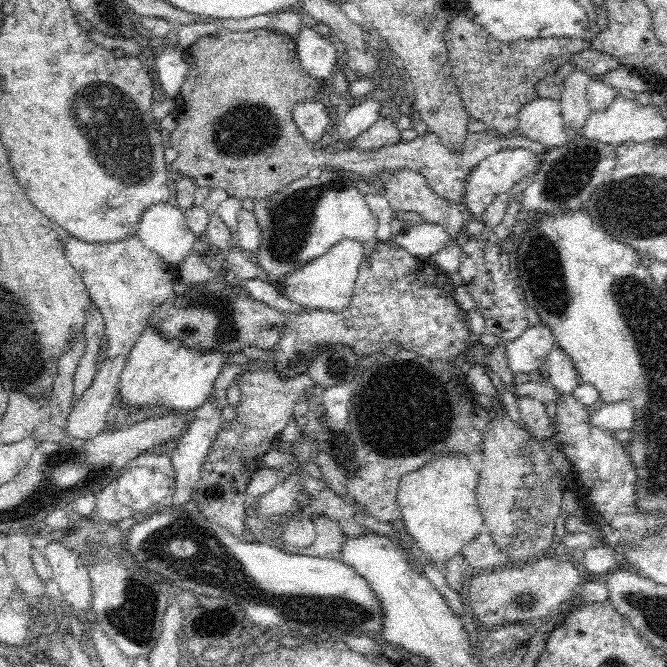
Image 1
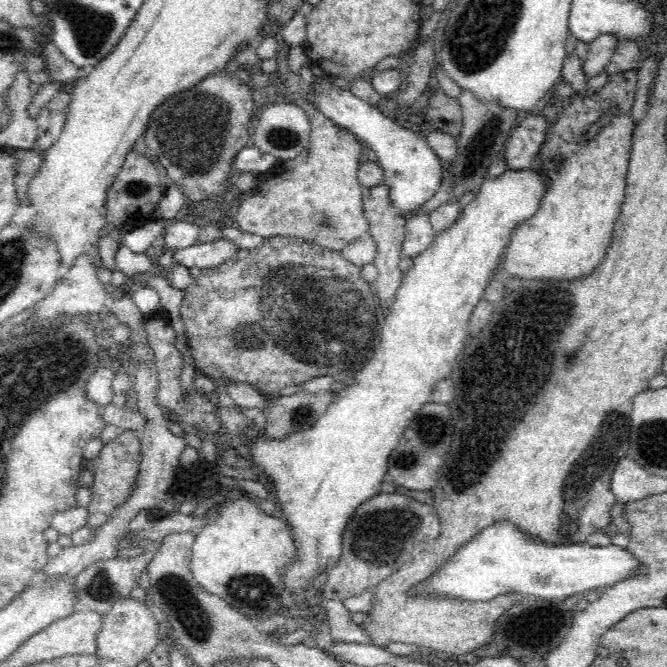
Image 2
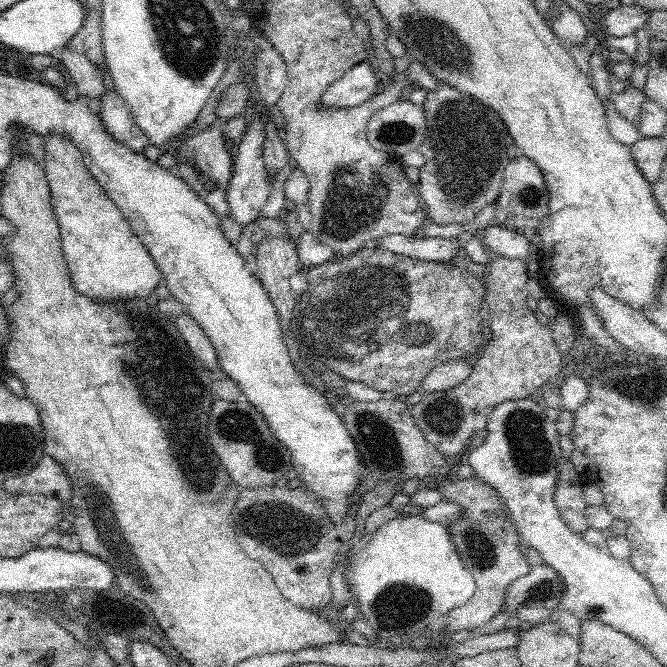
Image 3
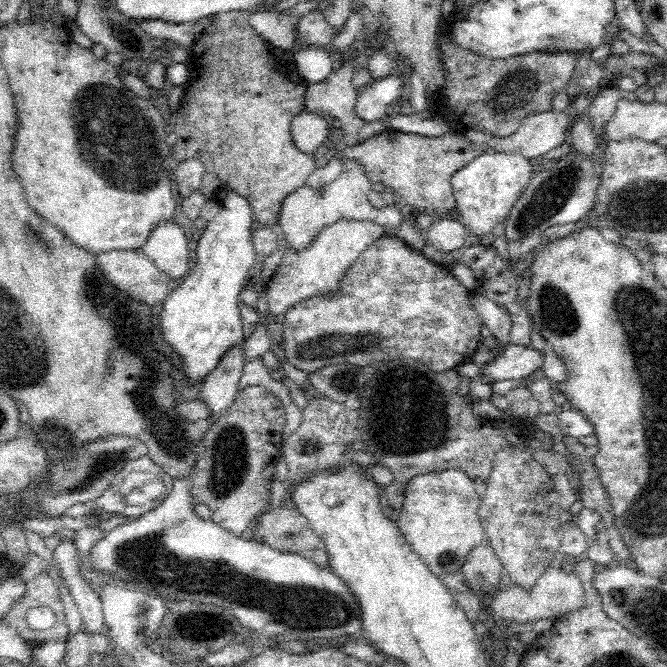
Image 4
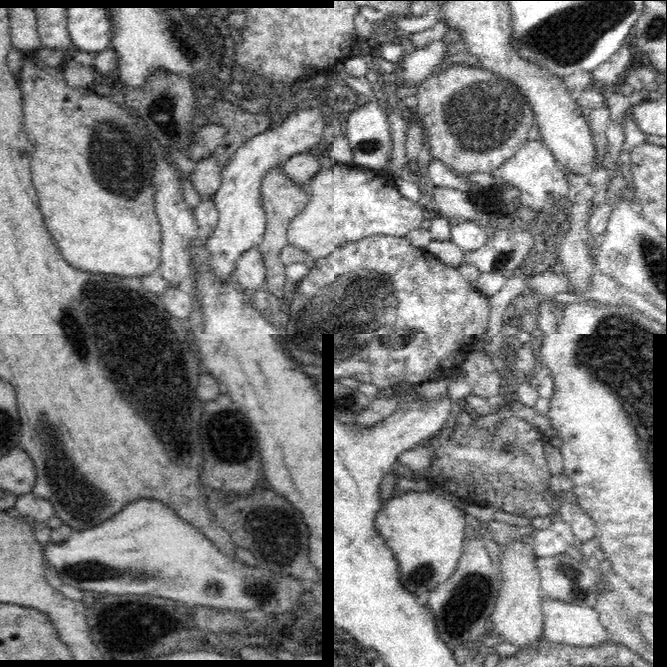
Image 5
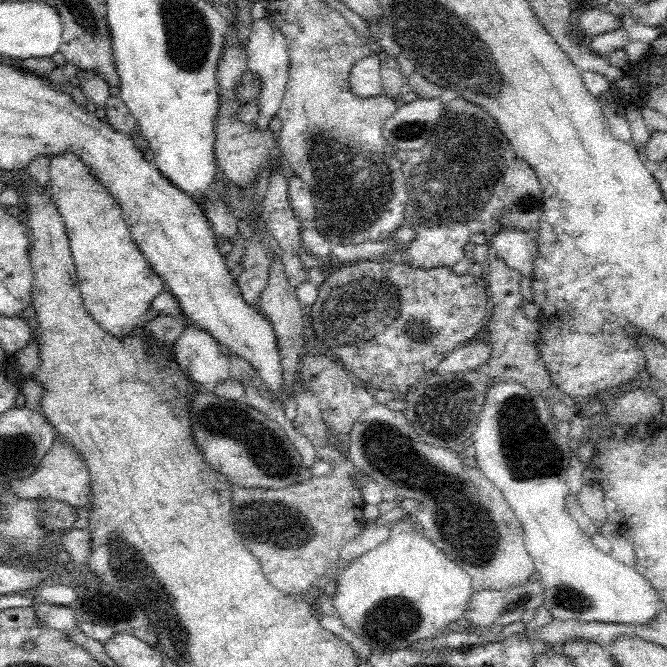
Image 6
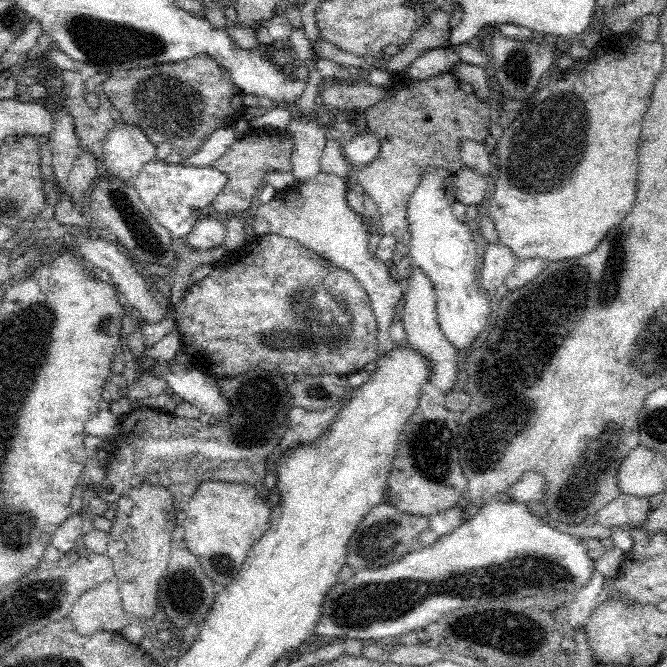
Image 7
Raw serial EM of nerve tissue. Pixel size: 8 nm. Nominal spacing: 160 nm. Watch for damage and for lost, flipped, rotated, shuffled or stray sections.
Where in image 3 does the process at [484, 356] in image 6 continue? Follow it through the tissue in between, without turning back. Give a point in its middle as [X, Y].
[455, 373]

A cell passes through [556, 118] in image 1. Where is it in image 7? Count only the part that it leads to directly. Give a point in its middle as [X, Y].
[126, 150]

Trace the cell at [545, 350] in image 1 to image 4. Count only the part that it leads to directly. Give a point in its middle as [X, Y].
[517, 362]

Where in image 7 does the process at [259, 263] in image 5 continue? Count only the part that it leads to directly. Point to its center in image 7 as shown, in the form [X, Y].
[419, 319]

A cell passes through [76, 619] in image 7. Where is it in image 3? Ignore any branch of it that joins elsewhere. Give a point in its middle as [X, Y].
[603, 649]

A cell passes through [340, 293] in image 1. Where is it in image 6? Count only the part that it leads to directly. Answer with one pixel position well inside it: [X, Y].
[334, 140]

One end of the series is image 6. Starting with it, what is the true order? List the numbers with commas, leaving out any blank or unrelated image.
6, 3, 2, 5, 7, 4, 1

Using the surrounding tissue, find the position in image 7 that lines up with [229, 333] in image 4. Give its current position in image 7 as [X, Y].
[437, 333]

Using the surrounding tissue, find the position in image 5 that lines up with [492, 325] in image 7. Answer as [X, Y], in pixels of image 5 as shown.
[174, 332]

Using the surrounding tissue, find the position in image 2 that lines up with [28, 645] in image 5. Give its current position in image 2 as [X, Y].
[626, 652]

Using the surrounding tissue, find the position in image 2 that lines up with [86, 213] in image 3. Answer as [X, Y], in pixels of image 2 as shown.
[580, 213]

